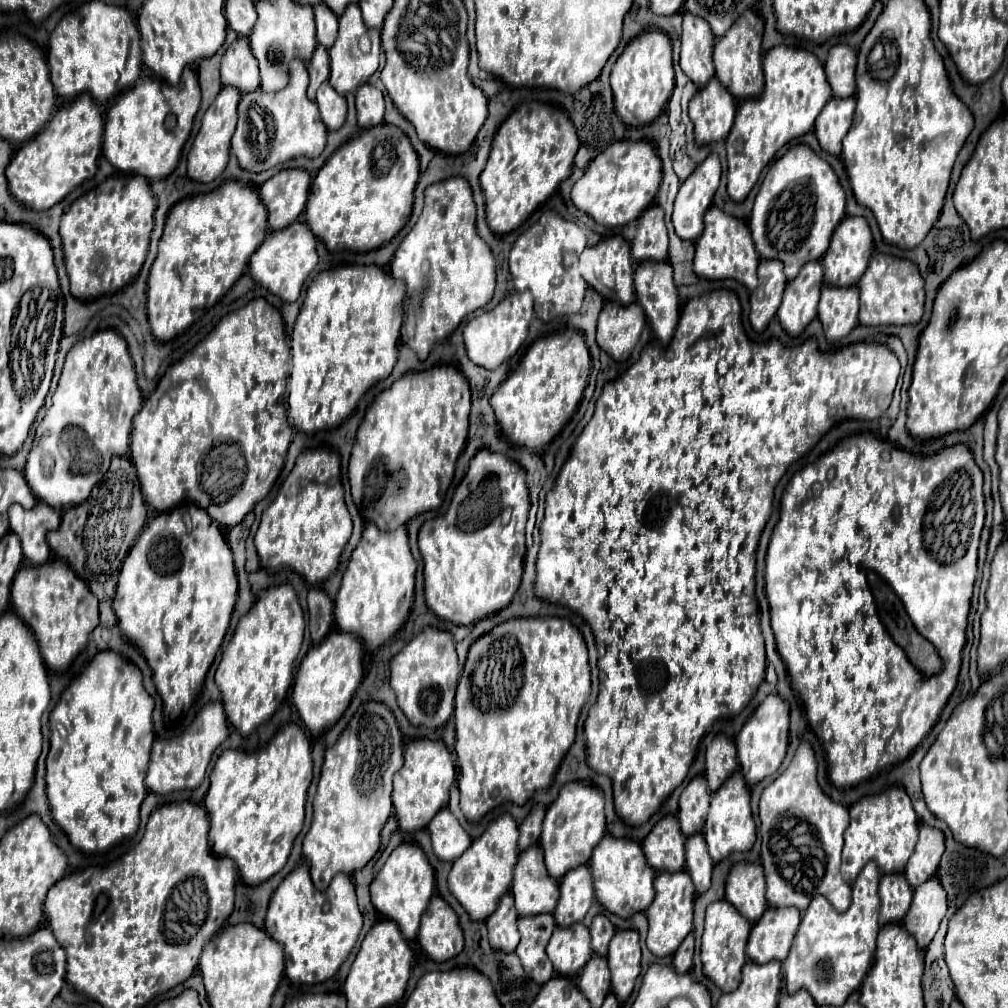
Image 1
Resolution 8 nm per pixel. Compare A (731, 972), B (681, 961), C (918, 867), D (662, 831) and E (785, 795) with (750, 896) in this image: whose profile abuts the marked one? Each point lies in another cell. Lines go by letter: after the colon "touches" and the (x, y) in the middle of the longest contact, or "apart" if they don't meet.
A: touches (737, 911)
B: apart
C: apart
D: apart
E: touches (765, 882)

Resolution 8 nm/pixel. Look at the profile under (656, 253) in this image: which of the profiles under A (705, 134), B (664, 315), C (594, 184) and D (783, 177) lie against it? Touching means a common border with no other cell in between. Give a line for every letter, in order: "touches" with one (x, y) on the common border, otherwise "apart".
A: apart
B: touches (651, 260)
C: touches (642, 212)
D: apart

